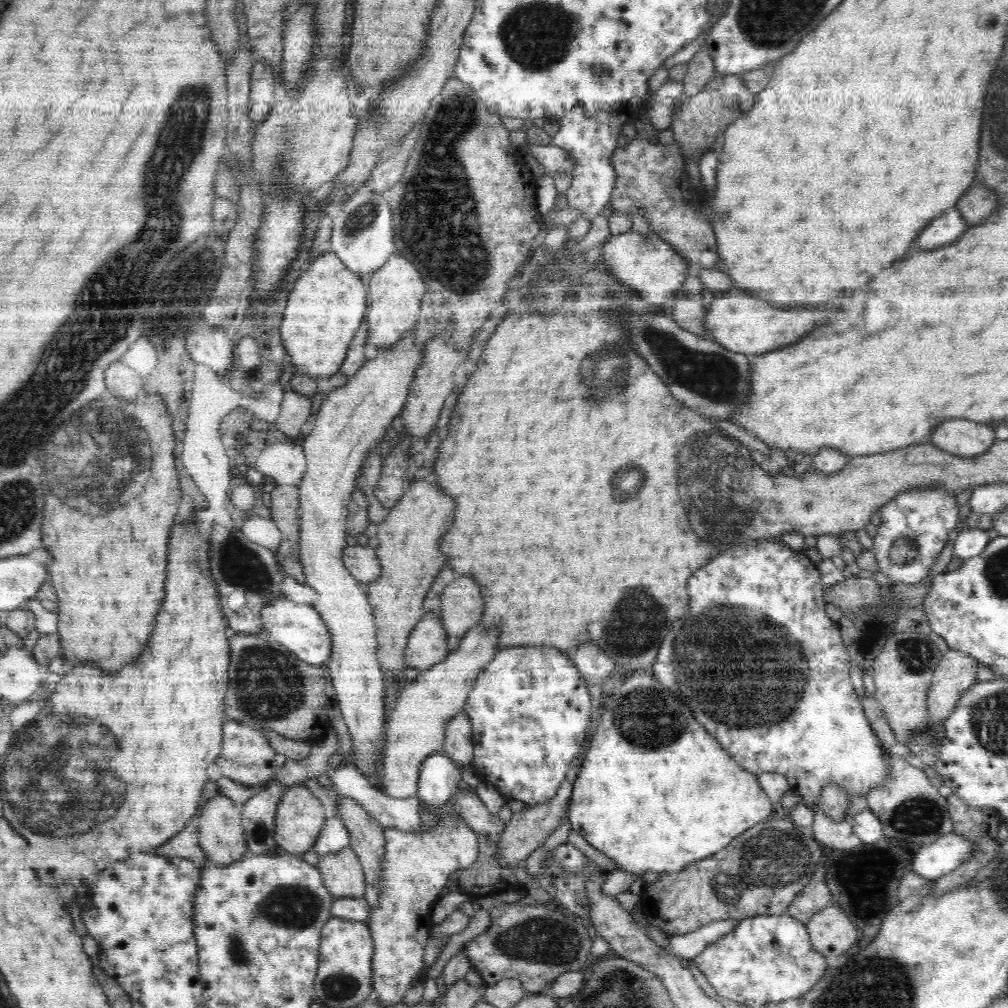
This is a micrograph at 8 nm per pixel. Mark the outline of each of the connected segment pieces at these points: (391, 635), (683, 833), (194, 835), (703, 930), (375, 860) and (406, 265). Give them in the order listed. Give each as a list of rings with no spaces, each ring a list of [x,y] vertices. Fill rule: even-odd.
[[[432,477],[423,481],[414,481],[413,483],[407,481],[406,489],[400,500],[390,509],[388,516],[377,525],[376,538],[379,545],[375,551],[379,558],[382,572],[380,573],[380,578],[369,582],[365,586],[376,625],[378,639],[377,659],[385,676],[388,678],[392,677],[395,680],[403,677],[403,671],[406,669],[405,648],[408,638],[412,630],[414,630],[414,626],[424,616],[423,602],[429,588],[435,581],[435,576],[444,566],[446,556],[438,552],[438,542],[446,534],[448,526],[452,524],[454,510],[456,510],[456,504],[452,502],[452,498],[444,496],[442,492],[438,492],[436,486],[432,486],[432,484],[434,484]]]
[[[651,670],[633,672],[632,676],[627,675],[624,684],[612,691],[612,694],[614,692],[616,694],[612,696],[606,710],[602,712],[600,722],[598,722],[592,742],[590,742],[590,749],[585,760],[582,761],[582,768],[580,768],[578,778],[573,786],[568,817],[574,832],[581,834],[590,846],[594,846],[596,850],[604,852],[608,858],[611,858],[618,870],[624,870],[624,872],[630,872],[630,874],[642,878],[650,870],[658,873],[680,872],[694,862],[711,857],[712,854],[726,848],[734,838],[739,837],[748,828],[752,828],[758,822],[776,814],[777,810],[768,795],[760,788],[758,775],[746,771],[736,764],[736,760],[720,747],[720,743],[716,742],[710,732],[706,732],[704,727],[692,718],[690,710],[678,698],[674,698],[674,694],[654,676]]]
[[[195,821],[188,822],[178,836],[172,837],[162,846],[158,846],[155,853],[166,858],[170,858],[170,856],[187,858],[200,869],[207,867],[209,863],[206,853],[199,845],[199,829]]]
[[[726,918],[703,925],[688,934],[672,935],[669,937],[669,944],[665,947],[665,951],[682,962],[692,961],[707,946],[734,930],[740,921]]]
[[[339,795],[338,817],[349,832],[349,847],[355,851],[366,883],[373,887],[380,882],[385,851],[385,829],[353,798]]]
[[[392,255],[388,262],[372,273],[368,284],[368,344],[390,346],[405,338],[419,325],[419,315],[427,287],[419,271],[402,255]]]

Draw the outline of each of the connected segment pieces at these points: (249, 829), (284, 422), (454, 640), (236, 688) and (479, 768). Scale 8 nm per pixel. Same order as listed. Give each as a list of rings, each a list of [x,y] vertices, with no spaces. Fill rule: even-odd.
[[[270,780],[264,788],[240,806],[247,852],[254,856],[285,851],[274,839],[274,830],[275,814],[287,788],[280,781],[274,780]]]
[[[290,388],[285,390],[278,418],[275,425],[278,430],[282,430],[287,436],[300,436],[305,432],[305,427],[311,422],[314,415],[316,401],[297,394]]]
[[[457,578],[454,579],[444,589],[441,607],[439,608],[439,619],[443,624],[447,634],[447,647],[449,652],[456,650],[464,634],[474,626],[479,626],[484,621],[485,604],[482,604],[482,596],[478,586],[474,584],[472,578]]]
[[[262,632],[231,633],[228,639],[229,685],[224,699],[228,717],[253,729],[274,730],[293,741],[314,743],[324,739],[332,730],[328,712],[333,702],[325,693],[327,669],[302,662]]]
[[[508,646],[499,649],[492,662],[489,662],[480,671],[472,690],[468,693],[463,712],[469,716],[472,727],[472,747],[474,750],[472,764],[478,777],[491,784],[506,800],[519,800],[525,803],[527,807],[532,808],[554,798],[560,786],[565,782],[572,761],[578,757],[582,743],[586,739],[586,728],[588,728],[588,724],[591,724],[592,703],[590,703],[588,686],[581,677],[580,671],[572,662],[572,658],[566,658],[561,650],[558,650],[555,646],[542,646],[542,648],[540,646],[536,646],[536,648],[534,646]]]

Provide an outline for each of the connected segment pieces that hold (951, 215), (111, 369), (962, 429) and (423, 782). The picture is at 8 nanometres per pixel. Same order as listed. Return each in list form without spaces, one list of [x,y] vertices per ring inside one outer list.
[[[958,207],[948,209],[938,218],[932,219],[916,240],[916,248],[932,250],[956,242],[970,226],[962,218]]]
[[[121,360],[112,362],[104,372],[104,383],[108,395],[114,398],[134,402],[142,390],[142,378],[135,370],[126,370],[126,364]]]
[[[948,420],[932,430],[930,442],[938,448],[962,458],[984,454],[995,440],[995,429],[980,422]]]
[[[442,750],[422,763],[416,797],[426,810],[436,812],[456,794],[460,781],[460,766]]]

